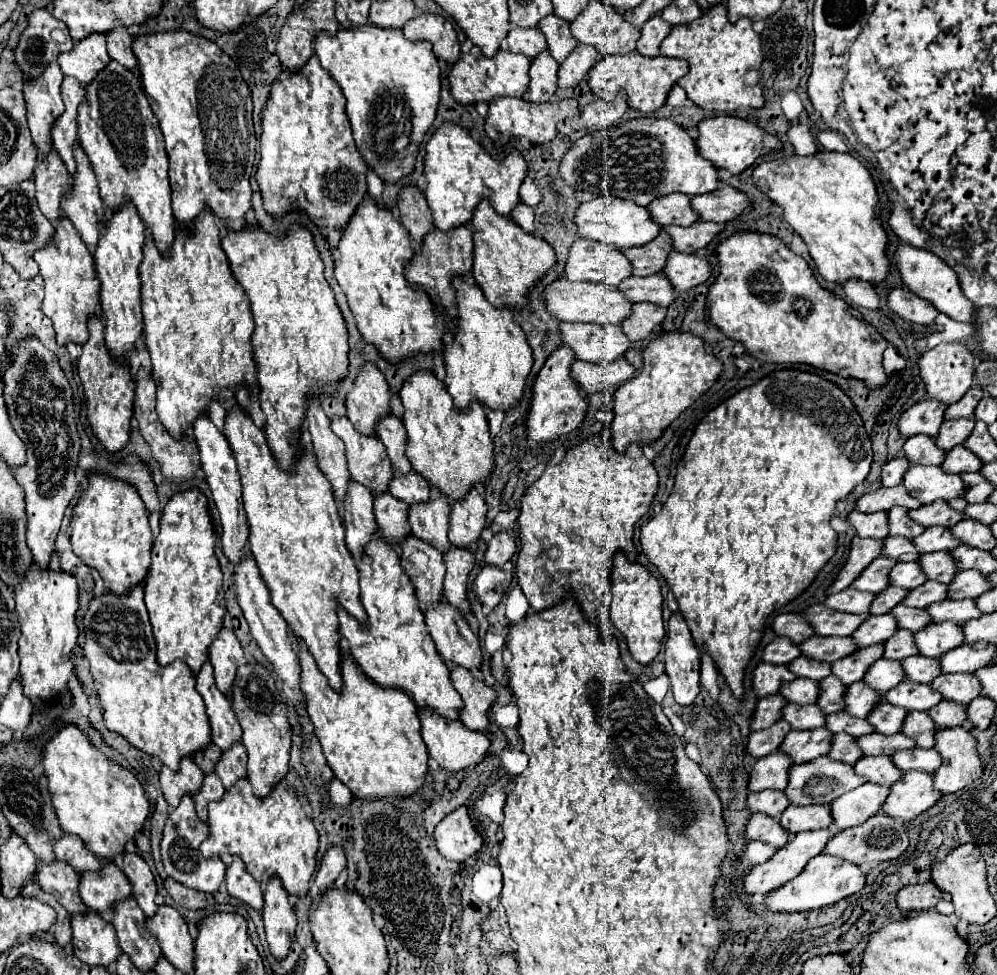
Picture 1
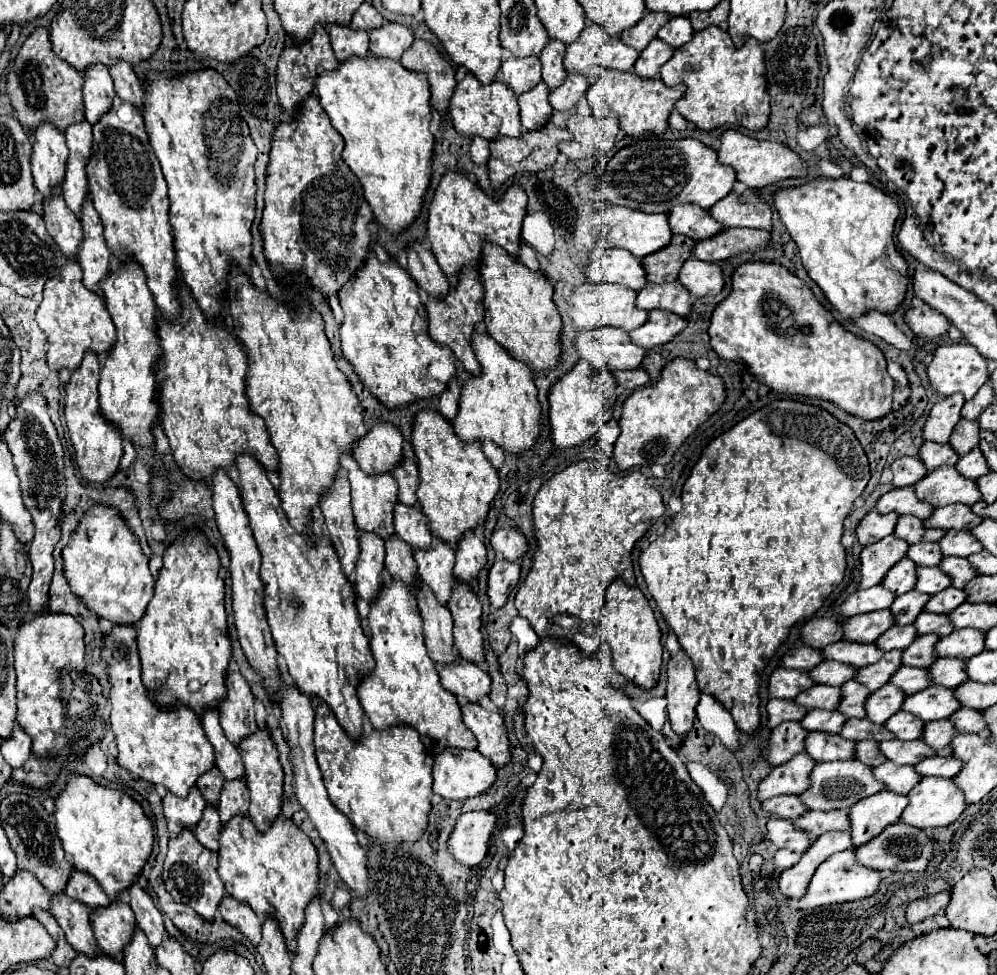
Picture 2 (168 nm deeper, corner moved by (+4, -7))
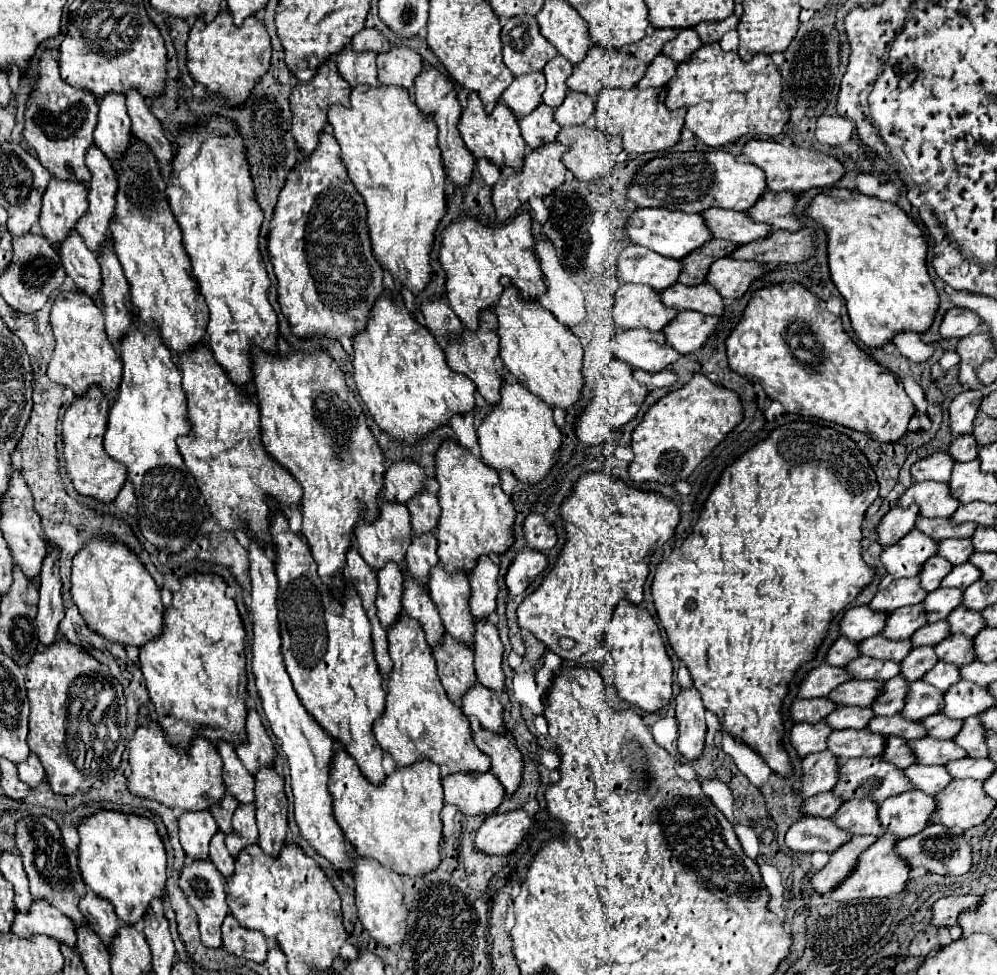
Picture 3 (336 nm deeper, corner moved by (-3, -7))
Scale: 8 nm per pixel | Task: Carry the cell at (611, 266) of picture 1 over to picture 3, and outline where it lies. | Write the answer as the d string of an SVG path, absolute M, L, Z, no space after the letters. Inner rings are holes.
M629 245L619 255L617 277L619 283L645 283L657 291L663 291L677 283L683 265L679 259L663 257L647 247Z

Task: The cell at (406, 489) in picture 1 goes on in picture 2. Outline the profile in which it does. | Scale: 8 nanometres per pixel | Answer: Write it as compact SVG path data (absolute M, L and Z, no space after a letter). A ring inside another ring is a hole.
M396 503L394 529L406 543L412 545L412 549L432 547L432 533L428 529L428 517L424 517L420 505Z

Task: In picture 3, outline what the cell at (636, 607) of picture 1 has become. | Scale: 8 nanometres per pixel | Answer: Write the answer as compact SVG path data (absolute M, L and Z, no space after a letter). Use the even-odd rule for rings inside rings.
M621 601L607 625L607 639L611 643L611 657L615 663L613 687L619 699L637 705L647 713L657 713L665 707L671 701L673 665L665 651L659 627L647 609Z

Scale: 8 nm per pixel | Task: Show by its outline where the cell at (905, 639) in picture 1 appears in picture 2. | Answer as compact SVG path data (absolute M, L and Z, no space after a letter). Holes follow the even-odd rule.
M922 635L916 637L916 641L902 651L902 665L910 667L928 667L934 663L936 653L934 653L934 643L938 641L936 635Z

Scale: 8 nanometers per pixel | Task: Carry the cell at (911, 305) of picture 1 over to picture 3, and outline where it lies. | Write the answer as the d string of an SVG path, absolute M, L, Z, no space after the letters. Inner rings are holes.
M955 307L951 311L947 311L943 323L941 323L941 337L967 337L971 333L975 333L981 325L981 317L969 309L963 307Z

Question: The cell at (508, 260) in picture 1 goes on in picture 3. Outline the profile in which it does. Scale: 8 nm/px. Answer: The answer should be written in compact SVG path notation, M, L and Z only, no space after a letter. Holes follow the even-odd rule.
M505 287L499 303L495 305L499 319L499 347L501 361L519 379L525 389L535 393L551 409L571 409L581 399L583 387L583 349L581 341L561 325L555 315L535 301L523 301L515 287Z

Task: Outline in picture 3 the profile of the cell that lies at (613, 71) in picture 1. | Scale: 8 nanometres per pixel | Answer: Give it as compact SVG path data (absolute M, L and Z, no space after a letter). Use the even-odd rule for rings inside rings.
M603 89L595 107L595 125L601 133L607 135L621 135L623 149L635 157L649 151L667 151L673 147L683 129L685 111L687 109L675 109L669 111L663 103L663 89Z

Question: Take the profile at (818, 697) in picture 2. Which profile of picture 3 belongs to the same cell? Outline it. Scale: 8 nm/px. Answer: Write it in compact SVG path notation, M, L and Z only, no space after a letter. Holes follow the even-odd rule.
M853 679L843 685L839 685L835 691L829 693L829 699L835 701L837 705L859 705L859 707L869 707L871 701L875 701L875 693L879 693L879 685L883 681L875 679Z

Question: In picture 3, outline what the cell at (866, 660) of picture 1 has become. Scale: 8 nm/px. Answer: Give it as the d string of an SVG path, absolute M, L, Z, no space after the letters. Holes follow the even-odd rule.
M929 645L929 647L915 647L915 649L901 661L901 675L903 675L907 681L917 681L917 679L921 679L923 673L927 673L937 661L939 661L939 657L935 657L933 645Z

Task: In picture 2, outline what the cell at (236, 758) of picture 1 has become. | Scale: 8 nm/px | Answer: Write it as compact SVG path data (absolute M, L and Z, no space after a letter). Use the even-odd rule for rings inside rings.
M244 779L224 781L220 791L220 803L218 803L218 813L222 823L226 823L236 813L246 813L248 805L250 805L250 795L248 795L246 781Z

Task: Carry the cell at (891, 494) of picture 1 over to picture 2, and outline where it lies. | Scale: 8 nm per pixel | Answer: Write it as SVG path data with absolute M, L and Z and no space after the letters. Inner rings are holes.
M902 487L902 489L892 489L888 493L884 493L878 501L876 501L876 511L878 513L898 513L898 515L904 515L904 513L910 513L910 515L916 515L920 519L928 519L934 511L934 507L930 507L928 503L924 501L918 501L918 497L914 495L914 489L912 487Z

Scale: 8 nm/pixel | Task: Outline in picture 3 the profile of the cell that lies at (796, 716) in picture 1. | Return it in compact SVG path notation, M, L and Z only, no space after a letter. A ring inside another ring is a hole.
M837 707L831 715L827 715L827 723L833 729L863 729L867 721L871 721L875 713L869 707Z

